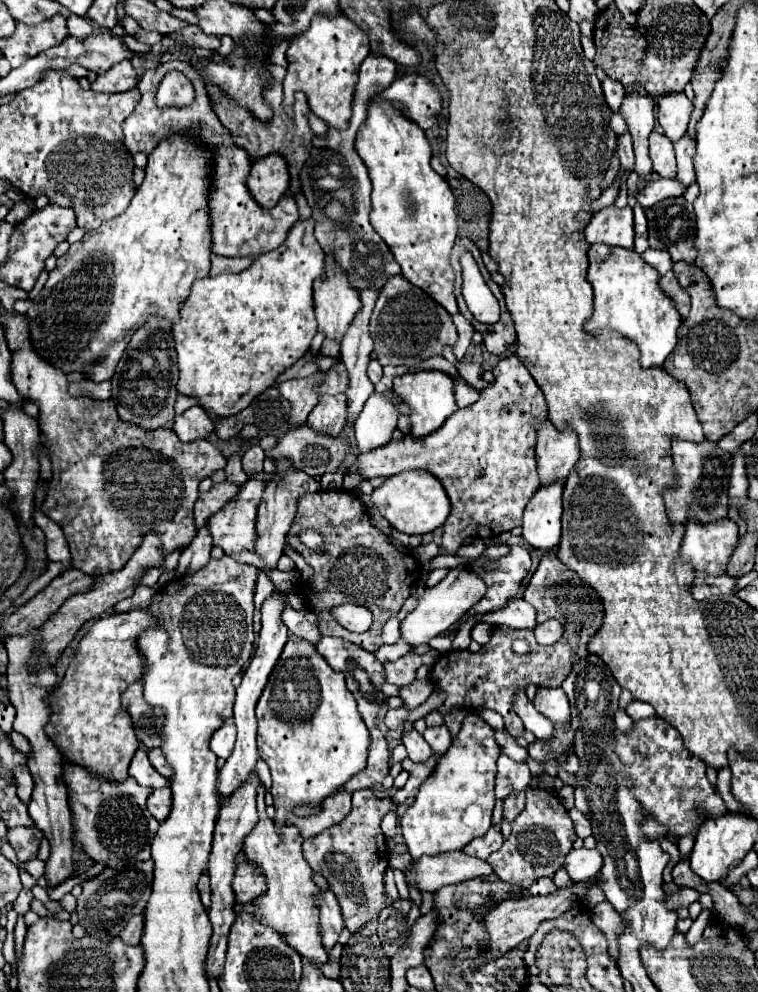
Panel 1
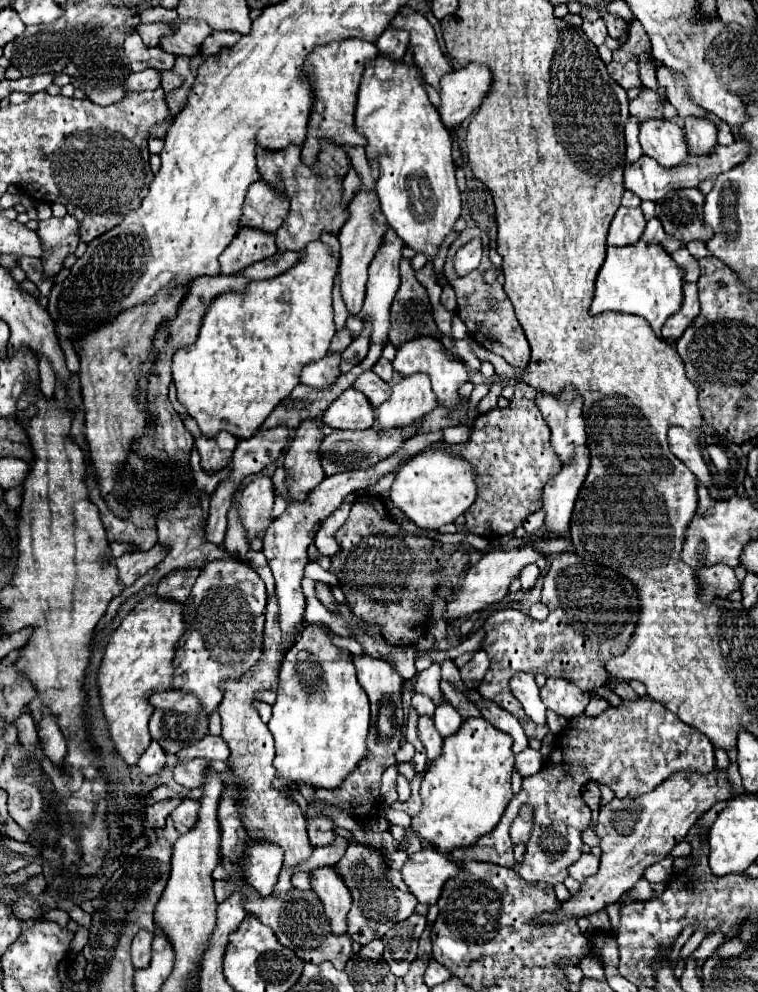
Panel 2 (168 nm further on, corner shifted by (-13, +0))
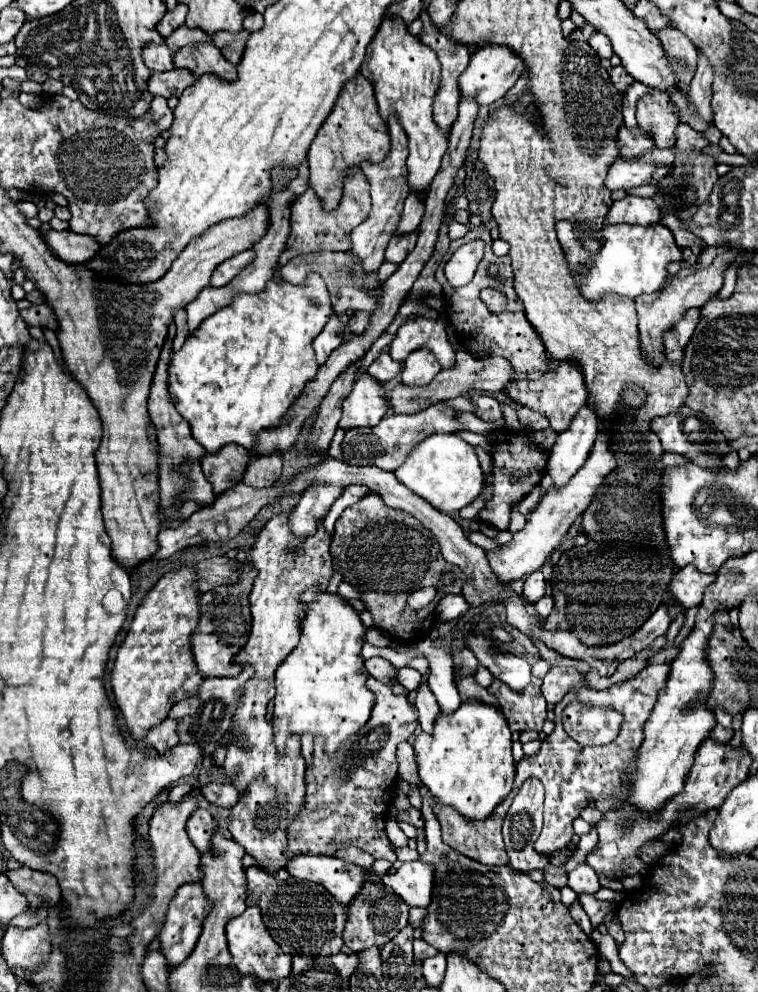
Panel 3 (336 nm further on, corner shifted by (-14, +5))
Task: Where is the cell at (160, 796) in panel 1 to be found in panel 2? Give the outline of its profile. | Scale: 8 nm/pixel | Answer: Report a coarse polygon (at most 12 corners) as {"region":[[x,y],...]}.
{"region":[[183,800],[171,814],[179,834],[187,834],[199,814],[197,800]]}

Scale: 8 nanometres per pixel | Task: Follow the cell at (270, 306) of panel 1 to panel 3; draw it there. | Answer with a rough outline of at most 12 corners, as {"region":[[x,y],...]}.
{"region":[[322,277],[240,293],[172,355],[214,453],[280,423],[332,317]]}

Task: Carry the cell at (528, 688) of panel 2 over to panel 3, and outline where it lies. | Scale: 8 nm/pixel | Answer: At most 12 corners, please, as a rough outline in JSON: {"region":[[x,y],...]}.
{"region":[[468,635],[466,645],[494,677],[516,693],[530,685],[528,661],[494,651],[488,637]]}

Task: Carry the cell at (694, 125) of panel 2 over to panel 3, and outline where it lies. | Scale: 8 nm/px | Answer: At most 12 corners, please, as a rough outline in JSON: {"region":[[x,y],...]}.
{"region":[[698,55],[688,97],[698,117],[712,123],[712,67]]}

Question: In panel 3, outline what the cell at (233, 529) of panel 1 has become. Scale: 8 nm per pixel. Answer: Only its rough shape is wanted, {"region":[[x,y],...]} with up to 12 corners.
{"region":[[256,457],[242,483],[272,487],[282,473],[282,457]]}

